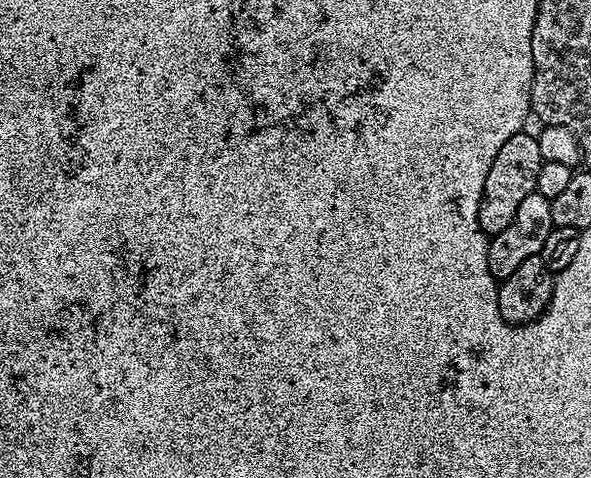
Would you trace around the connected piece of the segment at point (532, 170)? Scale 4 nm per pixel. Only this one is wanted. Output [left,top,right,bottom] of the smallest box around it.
[479,133,543,237]

